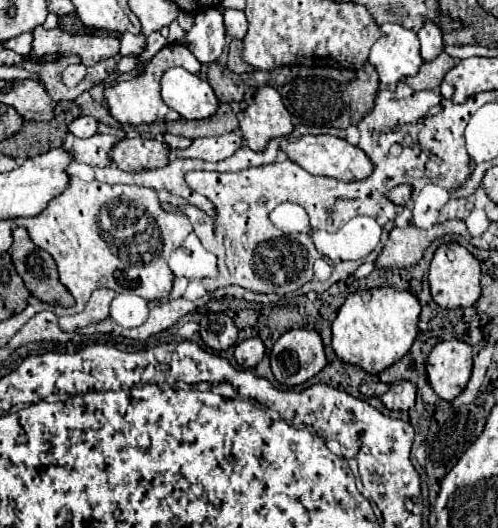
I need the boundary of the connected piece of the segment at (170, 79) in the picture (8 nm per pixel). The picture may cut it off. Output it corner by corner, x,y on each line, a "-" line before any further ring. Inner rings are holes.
182,67
164,71
160,79
162,101
184,119
206,119
218,109
216,95
208,81

